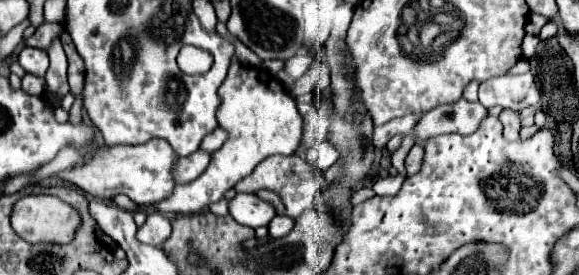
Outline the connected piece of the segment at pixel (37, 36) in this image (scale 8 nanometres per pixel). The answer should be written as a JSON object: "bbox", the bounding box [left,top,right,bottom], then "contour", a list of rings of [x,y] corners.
{"bbox":[25,23,61,49],"contour":[[[41,23],[35,33],[25,41],[25,45],[31,45],[31,47],[39,47],[39,49],[47,49],[51,39],[55,35],[61,33],[61,25],[59,23]]]}

